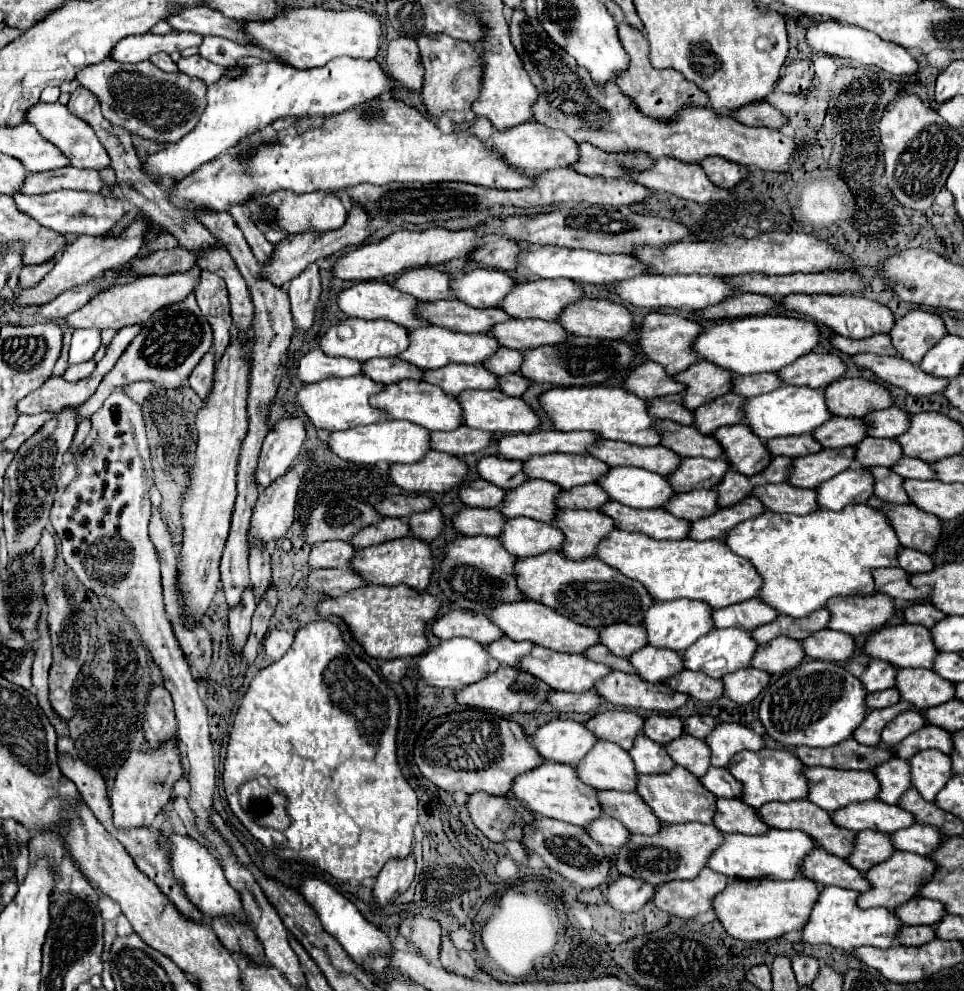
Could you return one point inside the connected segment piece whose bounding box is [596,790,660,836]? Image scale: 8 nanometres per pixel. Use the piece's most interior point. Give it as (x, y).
(624, 806)

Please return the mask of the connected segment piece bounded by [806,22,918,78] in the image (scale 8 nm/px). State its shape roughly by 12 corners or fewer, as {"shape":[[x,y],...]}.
{"shape":[[842,22],[806,30],[816,54],[850,58],[892,76],[914,76],[904,46]]}

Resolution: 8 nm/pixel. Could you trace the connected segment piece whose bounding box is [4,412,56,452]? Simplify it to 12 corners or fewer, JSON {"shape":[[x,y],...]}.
{"shape":[[56,412],[22,414],[4,440],[16,452],[30,436],[54,418]]}

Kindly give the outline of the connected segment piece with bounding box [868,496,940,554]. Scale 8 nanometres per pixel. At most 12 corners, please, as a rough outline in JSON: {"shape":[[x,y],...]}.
{"shape":[[876,496],[868,506],[884,512],[904,548],[936,548],[940,520],[914,504]]}

